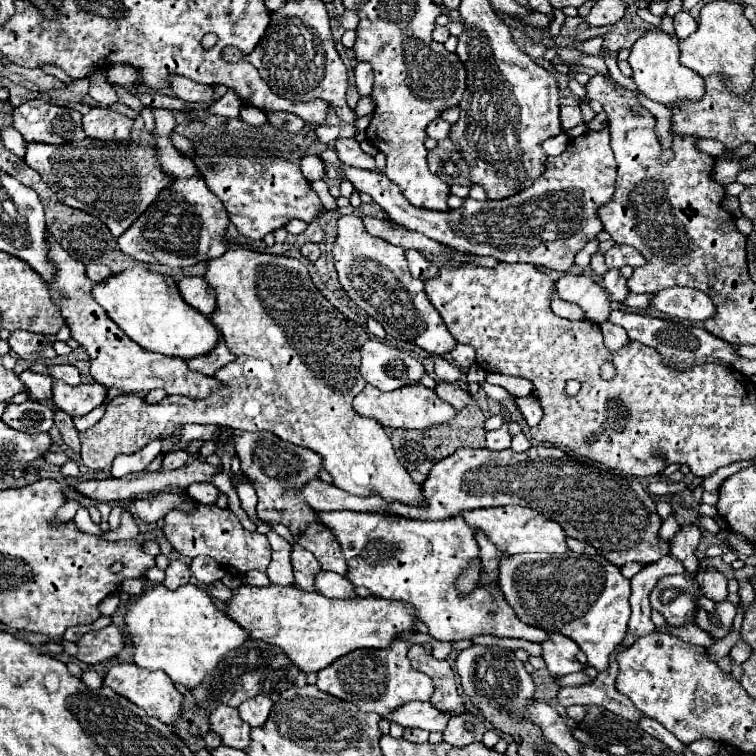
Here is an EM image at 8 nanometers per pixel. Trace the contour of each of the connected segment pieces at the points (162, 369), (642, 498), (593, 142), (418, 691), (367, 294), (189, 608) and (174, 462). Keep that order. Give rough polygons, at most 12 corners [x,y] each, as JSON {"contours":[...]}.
{"contours":[[[48,231],[48,283],[90,375],[122,393],[206,399],[224,387],[150,353],[94,301],[94,281]],[[558,447],[458,449],[424,503],[320,479],[316,511],[422,521],[530,507],[618,567],[670,551],[638,481]],[[608,127],[570,139],[498,201],[412,207],[344,167],[392,221],[508,263],[570,271],[614,195]],[[408,643],[356,649],[318,671],[316,687],[388,717],[430,701]],[[342,215],[332,255],[348,297],[390,339],[456,341],[402,247]],[[194,583],[132,601],[134,663],[198,687],[248,631]],[[186,451],[166,453],[162,469],[178,469],[186,463]]]}

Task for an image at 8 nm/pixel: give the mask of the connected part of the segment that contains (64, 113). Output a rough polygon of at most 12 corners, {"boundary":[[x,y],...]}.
{"boundary":[[32,99],[12,125],[26,141],[86,137],[78,111]]}

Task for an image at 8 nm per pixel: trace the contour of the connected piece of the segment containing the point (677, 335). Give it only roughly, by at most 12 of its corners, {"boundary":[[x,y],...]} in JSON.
{"boundary":[[610,311],[632,341],[672,367],[724,363],[740,355],[702,325]]}

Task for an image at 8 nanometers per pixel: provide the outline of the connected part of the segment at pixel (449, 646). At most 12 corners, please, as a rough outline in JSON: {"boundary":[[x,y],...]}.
{"boundary":[[431,635],[424,643],[432,645],[434,657],[445,659],[453,650],[453,641],[438,642]]}

